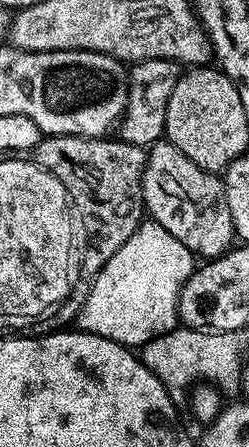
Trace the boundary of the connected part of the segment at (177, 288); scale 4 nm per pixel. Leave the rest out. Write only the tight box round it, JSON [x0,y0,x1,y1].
[76,222,195,346]

